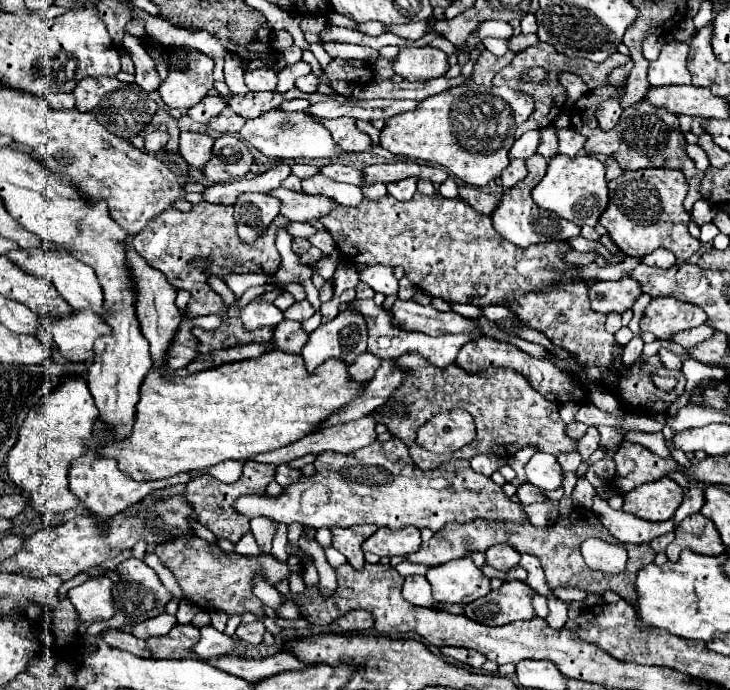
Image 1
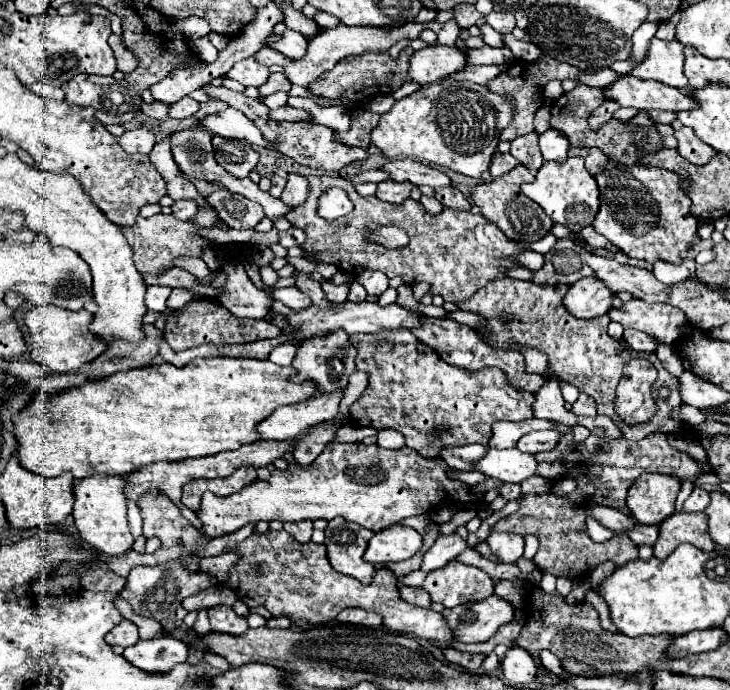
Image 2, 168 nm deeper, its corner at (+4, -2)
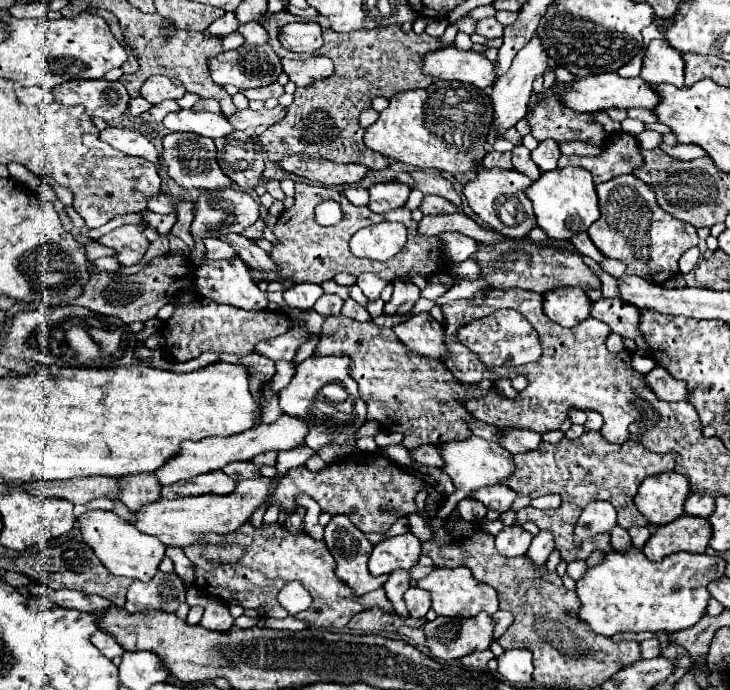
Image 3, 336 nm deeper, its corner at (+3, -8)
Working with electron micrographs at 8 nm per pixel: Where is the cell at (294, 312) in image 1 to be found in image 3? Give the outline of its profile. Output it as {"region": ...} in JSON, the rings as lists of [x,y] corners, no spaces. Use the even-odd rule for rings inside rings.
{"region":[[[296,284],[284,292],[284,302],[298,310],[310,310],[322,294],[324,290],[318,284]]]}

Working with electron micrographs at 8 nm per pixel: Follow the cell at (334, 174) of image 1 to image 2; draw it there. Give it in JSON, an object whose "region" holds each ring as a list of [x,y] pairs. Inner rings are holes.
{"region":[[[369,170],[369,172],[361,172],[361,174],[353,176],[351,182],[353,184],[359,184],[359,182],[383,182],[387,178],[389,178],[389,174],[383,172],[383,170]]]}

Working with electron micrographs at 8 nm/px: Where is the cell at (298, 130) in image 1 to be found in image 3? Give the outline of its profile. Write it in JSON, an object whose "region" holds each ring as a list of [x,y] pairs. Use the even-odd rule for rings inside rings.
{"region":[[[180,110],[172,112],[162,122],[170,132],[196,132],[200,136],[208,136],[212,140],[226,138],[236,128],[228,122],[224,114],[212,112],[194,112],[194,110]]]}

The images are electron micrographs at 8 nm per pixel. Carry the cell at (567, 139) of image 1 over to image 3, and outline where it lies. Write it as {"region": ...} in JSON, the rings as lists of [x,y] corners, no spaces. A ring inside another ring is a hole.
{"region":[[[544,140],[538,144],[538,148],[532,152],[532,160],[538,164],[542,172],[556,170],[560,158],[560,146],[556,140]]]}

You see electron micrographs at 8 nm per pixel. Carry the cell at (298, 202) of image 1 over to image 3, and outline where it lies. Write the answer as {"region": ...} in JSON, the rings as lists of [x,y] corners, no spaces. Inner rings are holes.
{"region":[[[172,132],[172,134],[164,136],[162,146],[164,146],[162,160],[164,160],[166,172],[182,188],[216,190],[216,188],[224,188],[224,186],[234,184],[228,176],[222,174],[222,170],[216,162],[216,148],[214,148],[212,138],[204,138],[204,136],[198,136],[198,134],[192,134],[192,132]]]}

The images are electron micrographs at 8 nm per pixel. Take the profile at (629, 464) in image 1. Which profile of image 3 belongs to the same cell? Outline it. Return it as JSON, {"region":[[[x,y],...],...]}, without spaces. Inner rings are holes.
{"region":[[[584,432],[578,440],[562,438],[558,444],[542,442],[538,450],[518,454],[516,472],[504,484],[510,486],[520,496],[546,496],[558,494],[562,502],[576,504],[584,508],[588,502],[606,500],[618,512],[618,526],[646,526],[644,516],[634,508],[634,494],[644,478],[672,472],[676,466],[676,454],[656,454],[642,446],[638,440],[628,440],[624,444],[610,444],[600,436],[600,432]]]}

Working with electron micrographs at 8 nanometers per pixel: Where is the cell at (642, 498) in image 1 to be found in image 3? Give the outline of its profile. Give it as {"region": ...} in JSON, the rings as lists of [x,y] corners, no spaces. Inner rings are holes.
{"region":[[[668,472],[646,478],[634,496],[634,504],[648,524],[658,528],[684,514],[682,506],[688,494],[688,478],[678,472]]]}

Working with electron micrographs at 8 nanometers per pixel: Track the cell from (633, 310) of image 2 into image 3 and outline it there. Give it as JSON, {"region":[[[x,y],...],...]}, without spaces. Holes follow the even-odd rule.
{"region":[[[602,298],[602,300],[598,300],[594,306],[592,306],[592,316],[596,318],[596,320],[600,320],[600,322],[606,322],[608,326],[610,326],[610,330],[612,332],[616,332],[616,334],[620,334],[622,338],[632,338],[636,344],[638,344],[638,348],[640,350],[644,350],[644,344],[648,346],[648,342],[644,342],[644,336],[640,334],[640,330],[638,330],[638,324],[640,324],[640,310],[636,310],[636,306],[628,306],[626,302],[622,302],[620,298]]]}

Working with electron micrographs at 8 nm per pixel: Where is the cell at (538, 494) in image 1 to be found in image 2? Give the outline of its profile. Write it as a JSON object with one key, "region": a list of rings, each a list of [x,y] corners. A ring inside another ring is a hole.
{"region":[[[501,484],[495,488],[499,496],[503,496],[505,500],[515,500],[519,496],[519,484]]]}

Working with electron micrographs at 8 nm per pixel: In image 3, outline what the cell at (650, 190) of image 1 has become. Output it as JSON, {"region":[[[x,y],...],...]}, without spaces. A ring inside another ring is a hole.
{"region":[[[634,174],[616,176],[608,182],[596,186],[600,200],[600,218],[588,230],[590,240],[596,248],[608,258],[618,258],[626,264],[626,274],[646,278],[654,284],[664,284],[666,280],[678,274],[680,256],[698,246],[696,228],[688,226],[688,222],[680,222],[672,218],[666,210],[656,202],[656,192],[652,186],[636,178]]]}

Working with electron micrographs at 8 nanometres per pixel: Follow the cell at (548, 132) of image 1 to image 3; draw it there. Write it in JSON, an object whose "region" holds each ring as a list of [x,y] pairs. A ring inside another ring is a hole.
{"region":[[[520,144],[520,146],[516,146],[516,148],[512,150],[512,162],[514,162],[514,170],[518,170],[518,172],[530,176],[530,180],[538,180],[540,168],[532,162],[530,150],[528,150],[526,146]]]}

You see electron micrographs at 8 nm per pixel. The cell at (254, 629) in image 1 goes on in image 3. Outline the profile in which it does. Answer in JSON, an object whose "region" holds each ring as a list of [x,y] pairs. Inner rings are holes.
{"region":[[[194,586],[186,592],[186,602],[192,606],[192,598],[198,598],[198,606],[204,608],[204,616],[200,620],[200,626],[216,632],[228,632],[234,626],[234,618],[228,612],[228,604],[220,602],[218,598],[210,598],[200,594]]]}

